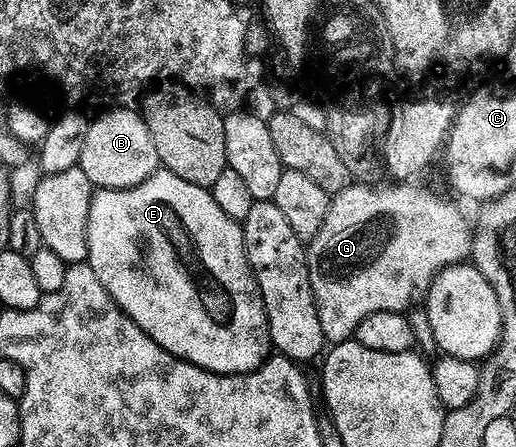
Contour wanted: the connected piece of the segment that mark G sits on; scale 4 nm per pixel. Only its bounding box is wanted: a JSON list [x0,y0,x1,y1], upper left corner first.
[306,183,473,343]

